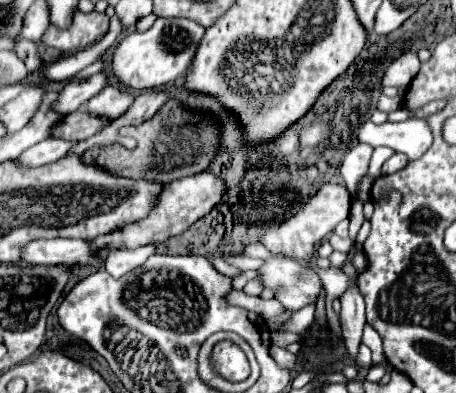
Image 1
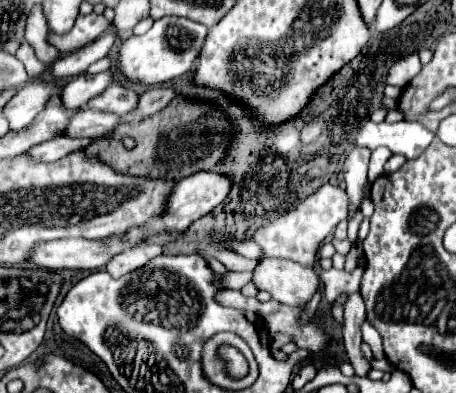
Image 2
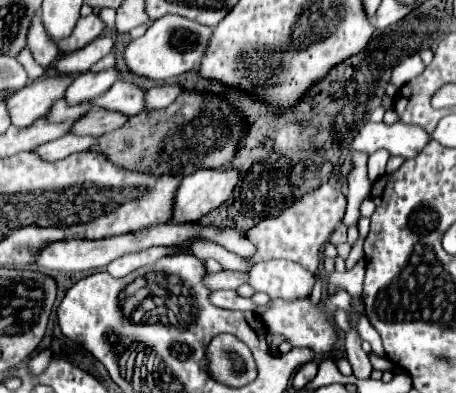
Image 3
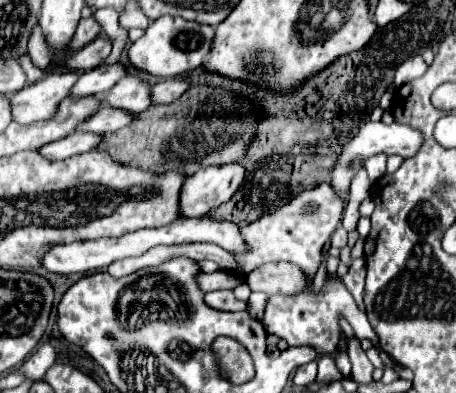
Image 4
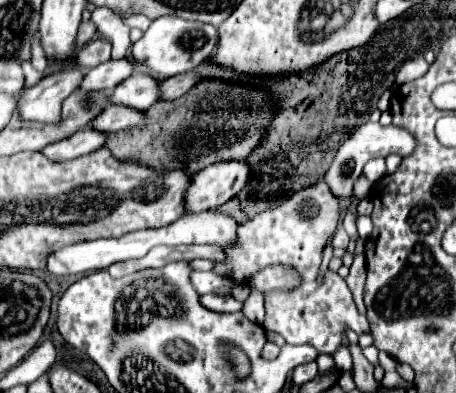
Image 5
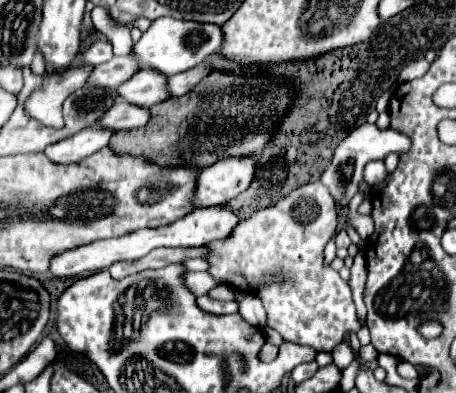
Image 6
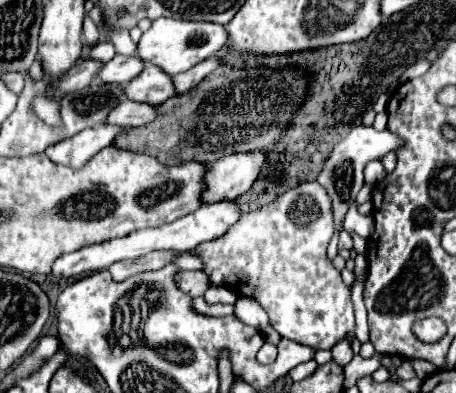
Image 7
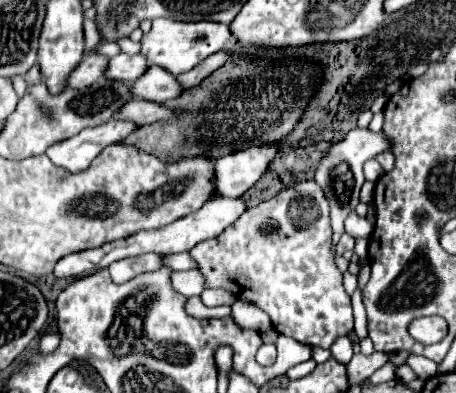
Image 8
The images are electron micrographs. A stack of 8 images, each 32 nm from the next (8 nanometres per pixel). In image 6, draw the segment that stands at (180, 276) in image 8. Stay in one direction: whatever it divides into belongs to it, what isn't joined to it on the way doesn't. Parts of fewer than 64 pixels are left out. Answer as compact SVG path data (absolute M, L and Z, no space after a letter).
M188 272L184 274L184 284L196 296L204 296L208 290L218 286L218 282L208 272Z

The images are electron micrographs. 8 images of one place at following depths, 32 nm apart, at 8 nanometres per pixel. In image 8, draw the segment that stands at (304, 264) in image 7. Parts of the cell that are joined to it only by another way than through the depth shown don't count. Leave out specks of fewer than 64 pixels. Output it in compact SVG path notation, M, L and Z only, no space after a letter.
M304 180L278 192L274 198L262 200L254 208L248 208L220 236L196 244L188 250L188 254L204 276L204 288L222 288L236 298L258 306L270 316L274 328L284 336L308 346L330 348L338 336L348 334L354 328L352 304L344 292L342 272L338 270L334 262L336 256L330 248L332 228L328 220L328 202L314 180Z

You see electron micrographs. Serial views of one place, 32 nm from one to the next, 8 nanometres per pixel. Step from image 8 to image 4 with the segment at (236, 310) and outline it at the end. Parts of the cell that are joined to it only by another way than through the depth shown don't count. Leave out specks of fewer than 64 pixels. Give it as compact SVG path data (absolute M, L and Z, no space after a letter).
M252 292L250 298L248 298L248 308L246 308L246 312L250 314L250 318L262 320L262 318L264 318L264 306L266 306L266 294L262 294L262 292Z

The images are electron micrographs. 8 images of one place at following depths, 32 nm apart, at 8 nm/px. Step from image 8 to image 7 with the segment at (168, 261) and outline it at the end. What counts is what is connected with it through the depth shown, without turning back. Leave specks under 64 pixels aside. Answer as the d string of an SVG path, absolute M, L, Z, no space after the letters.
M188 252L182 253L173 261L173 263L179 270L203 270L204 268L204 264Z

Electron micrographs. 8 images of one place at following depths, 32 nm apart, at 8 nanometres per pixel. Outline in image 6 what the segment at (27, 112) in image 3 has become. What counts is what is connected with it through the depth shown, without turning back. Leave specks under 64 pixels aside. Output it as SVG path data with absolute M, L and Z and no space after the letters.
M78 64L60 74L44 76L42 88L34 90L32 96L28 98L26 112L46 126L62 128L64 96L84 88L92 70L94 70L94 66L90 66L90 64Z

